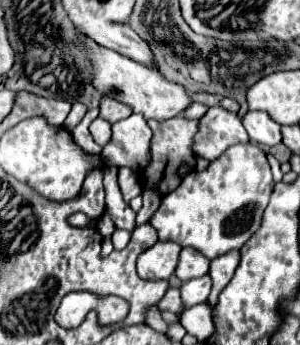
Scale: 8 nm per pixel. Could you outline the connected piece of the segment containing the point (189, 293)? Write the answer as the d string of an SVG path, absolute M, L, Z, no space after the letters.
M209 275L193 279L193 281L185 281L181 285L181 301L185 303L185 309L205 301L209 291L211 291L211 277Z

